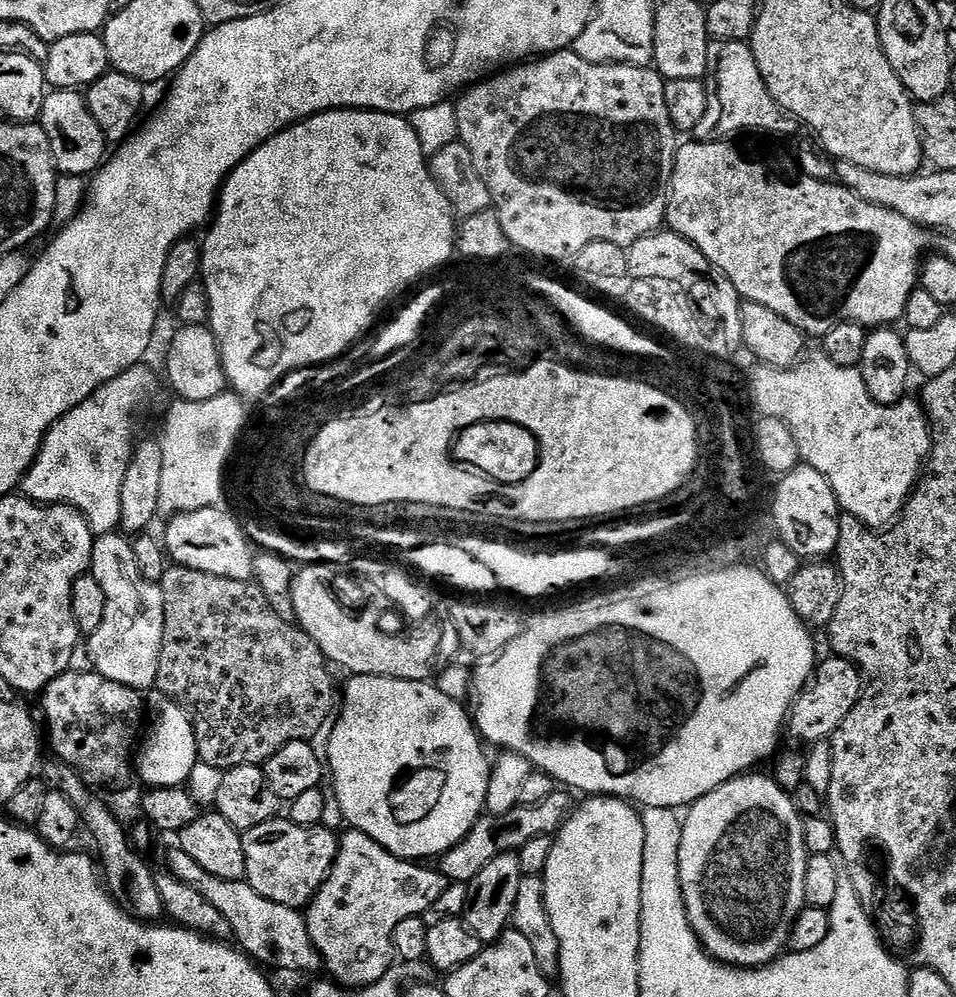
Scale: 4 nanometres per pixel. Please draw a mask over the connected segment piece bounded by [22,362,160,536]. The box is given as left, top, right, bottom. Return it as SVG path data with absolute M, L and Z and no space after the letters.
M141 362L111 379L94 392L85 402L70 410L47 432L36 460L22 481L23 495L37 504L72 504L88 519L96 536L115 532L120 527L122 514L122 481L126 478L132 452L136 445L134 416L160 394L157 376Z

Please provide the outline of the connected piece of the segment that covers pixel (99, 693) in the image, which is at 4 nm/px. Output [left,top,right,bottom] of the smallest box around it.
[39,670,144,788]

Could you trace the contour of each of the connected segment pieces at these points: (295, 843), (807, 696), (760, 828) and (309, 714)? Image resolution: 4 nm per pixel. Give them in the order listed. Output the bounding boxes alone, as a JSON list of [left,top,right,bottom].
[[243,818,340,910],[786,654,866,744],[679,774,810,968],[155,566,332,770]]

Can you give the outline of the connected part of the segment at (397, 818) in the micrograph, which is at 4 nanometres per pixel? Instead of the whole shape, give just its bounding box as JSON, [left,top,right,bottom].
[326,676,491,862]

